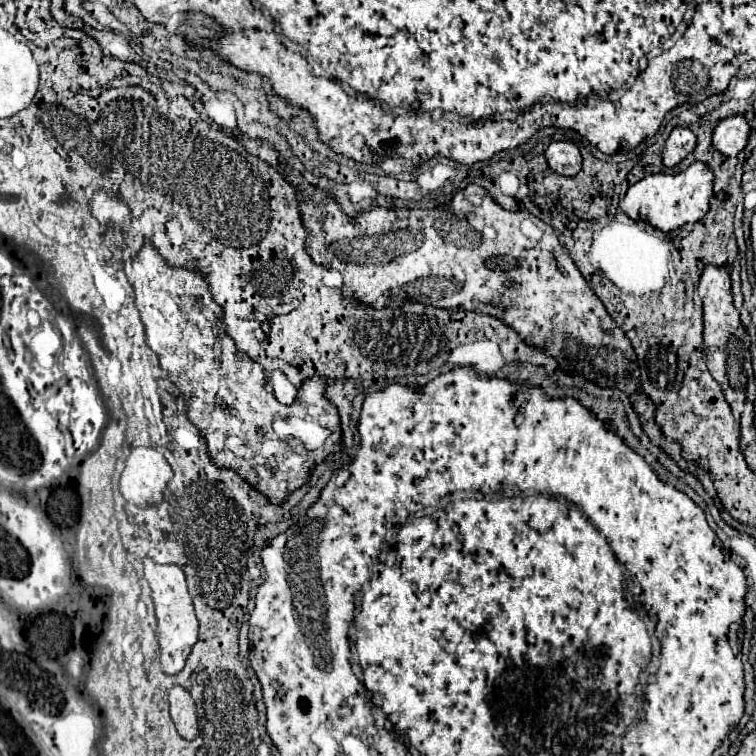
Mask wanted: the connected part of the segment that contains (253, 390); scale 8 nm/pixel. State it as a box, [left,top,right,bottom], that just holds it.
[124,246,340,502]

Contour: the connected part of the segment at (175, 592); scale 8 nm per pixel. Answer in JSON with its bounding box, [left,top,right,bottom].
[144,558,198,650]

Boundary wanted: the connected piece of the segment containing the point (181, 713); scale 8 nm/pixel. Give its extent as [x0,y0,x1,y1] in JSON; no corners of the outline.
[170,688,198,738]

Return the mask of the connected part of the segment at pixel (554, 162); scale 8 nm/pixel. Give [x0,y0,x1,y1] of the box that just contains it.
[546,142,582,176]

